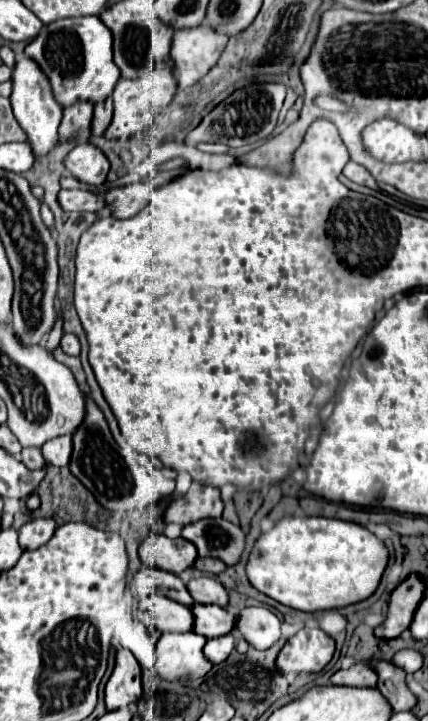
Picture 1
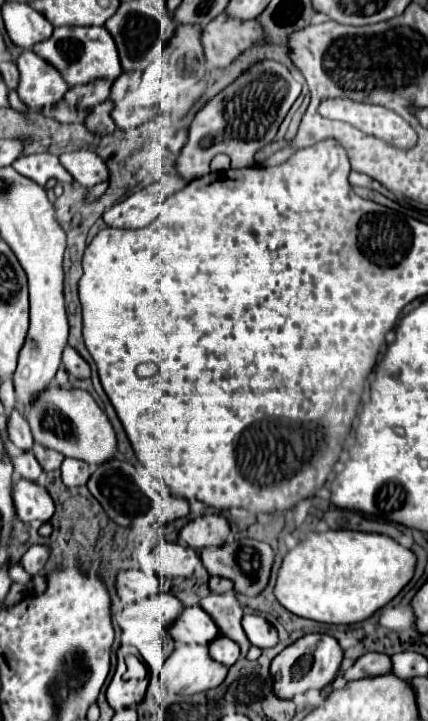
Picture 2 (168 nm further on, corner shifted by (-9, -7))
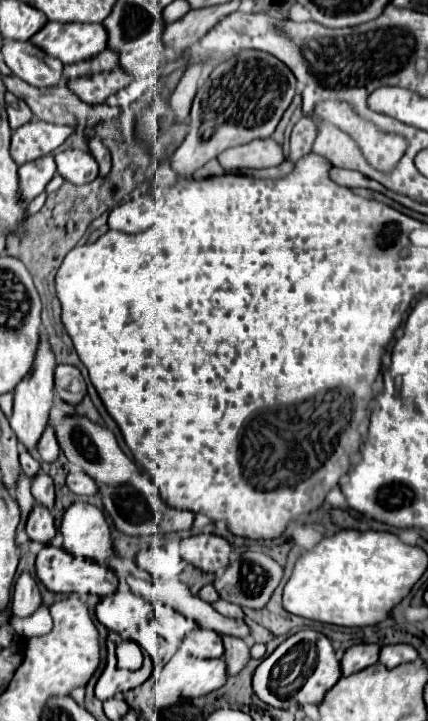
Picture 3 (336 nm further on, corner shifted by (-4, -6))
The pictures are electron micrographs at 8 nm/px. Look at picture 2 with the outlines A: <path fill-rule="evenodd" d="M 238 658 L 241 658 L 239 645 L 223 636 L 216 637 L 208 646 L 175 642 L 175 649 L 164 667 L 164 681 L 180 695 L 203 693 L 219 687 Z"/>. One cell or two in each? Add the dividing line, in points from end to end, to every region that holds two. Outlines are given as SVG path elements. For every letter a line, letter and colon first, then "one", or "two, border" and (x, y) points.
A: two, border (207, 646), (208, 653), (228, 668)

